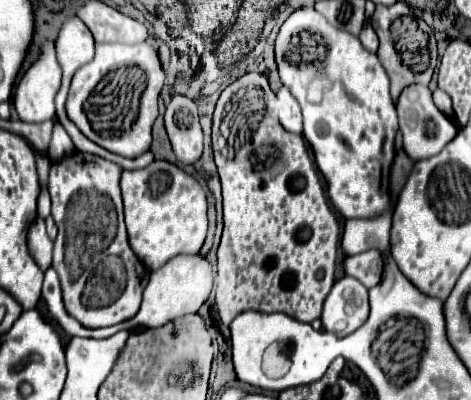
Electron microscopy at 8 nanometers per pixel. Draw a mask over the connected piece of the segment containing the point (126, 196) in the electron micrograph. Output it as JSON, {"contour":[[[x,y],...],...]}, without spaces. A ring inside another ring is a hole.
{"contour":[[[154,161],[138,171],[122,171],[120,189],[130,247],[150,269],[160,269],[176,255],[196,255],[206,239],[206,193],[202,185],[168,161]]]}

